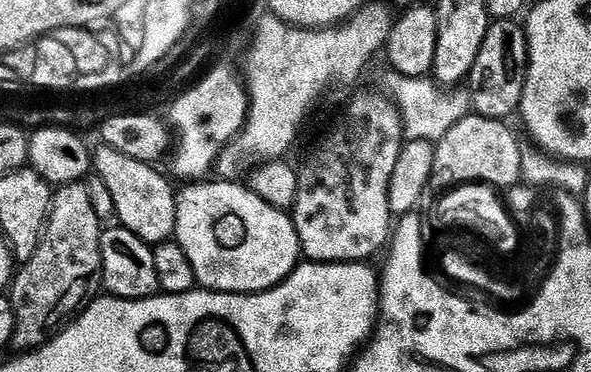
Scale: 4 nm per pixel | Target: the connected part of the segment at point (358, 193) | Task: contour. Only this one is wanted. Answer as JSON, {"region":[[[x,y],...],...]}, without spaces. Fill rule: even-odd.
{"region":[[[383,92],[360,93],[345,107],[336,126],[313,147],[312,154],[298,165],[298,195],[290,216],[296,225],[300,248],[307,260],[367,262],[372,259],[368,257],[374,256],[387,241],[389,244],[394,220],[388,202],[390,175],[394,175],[394,167],[398,164],[398,155],[404,149],[405,140],[400,111],[395,101]]]}

